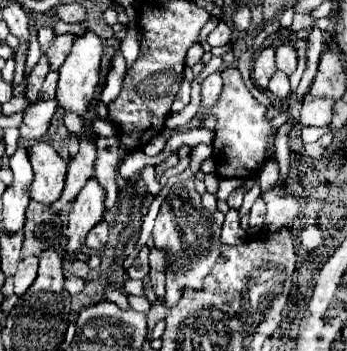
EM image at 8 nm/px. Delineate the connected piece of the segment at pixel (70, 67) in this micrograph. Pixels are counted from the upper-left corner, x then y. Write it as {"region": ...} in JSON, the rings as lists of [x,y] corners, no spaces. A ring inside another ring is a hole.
{"region":[[[88,31],[80,35],[70,51],[70,57],[60,67],[60,81],[56,89],[56,103],[64,113],[74,113],[78,117],[88,117],[96,87],[100,83],[100,59],[102,59],[102,39]]]}

